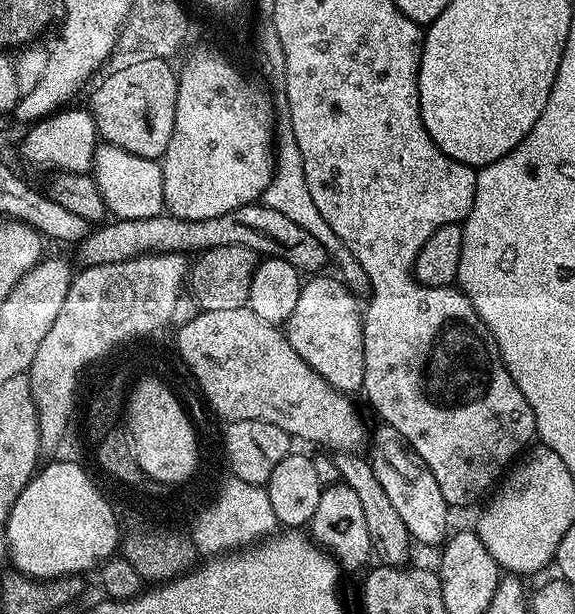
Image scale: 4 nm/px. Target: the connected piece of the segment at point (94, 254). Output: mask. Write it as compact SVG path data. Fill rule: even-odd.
M263 202L245 204L228 214L203 220L184 220L169 214L135 220L111 219L95 227L82 241L81 263L87 266L122 262L136 256L149 256L152 252L201 254L221 244L248 246L254 253L263 257L286 260L302 274L321 273L325 269L322 267L327 267L328 264L325 249L312 238L312 234Z

